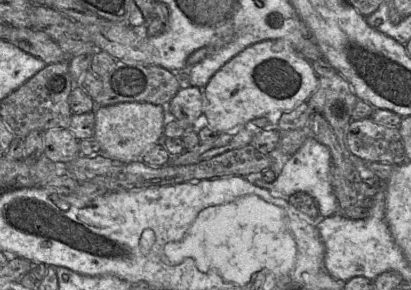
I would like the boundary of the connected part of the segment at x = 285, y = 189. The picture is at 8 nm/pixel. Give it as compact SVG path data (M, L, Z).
M309 137L289 157L275 181L267 183L262 178L258 178L256 186L265 188L274 195L287 198L297 192L307 193L317 202L321 218L327 218L335 215L340 210L331 185L331 165L332 157L329 148L313 137Z

